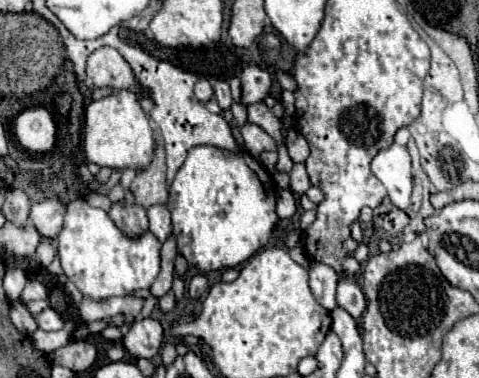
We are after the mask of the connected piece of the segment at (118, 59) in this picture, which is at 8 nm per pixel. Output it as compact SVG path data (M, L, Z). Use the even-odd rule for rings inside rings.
M110 46L98 48L88 56L86 76L92 82L92 86L98 86L98 88L108 86L108 88L116 88L116 90L126 88L126 90L140 94L130 64L120 56L118 50L110 48Z

